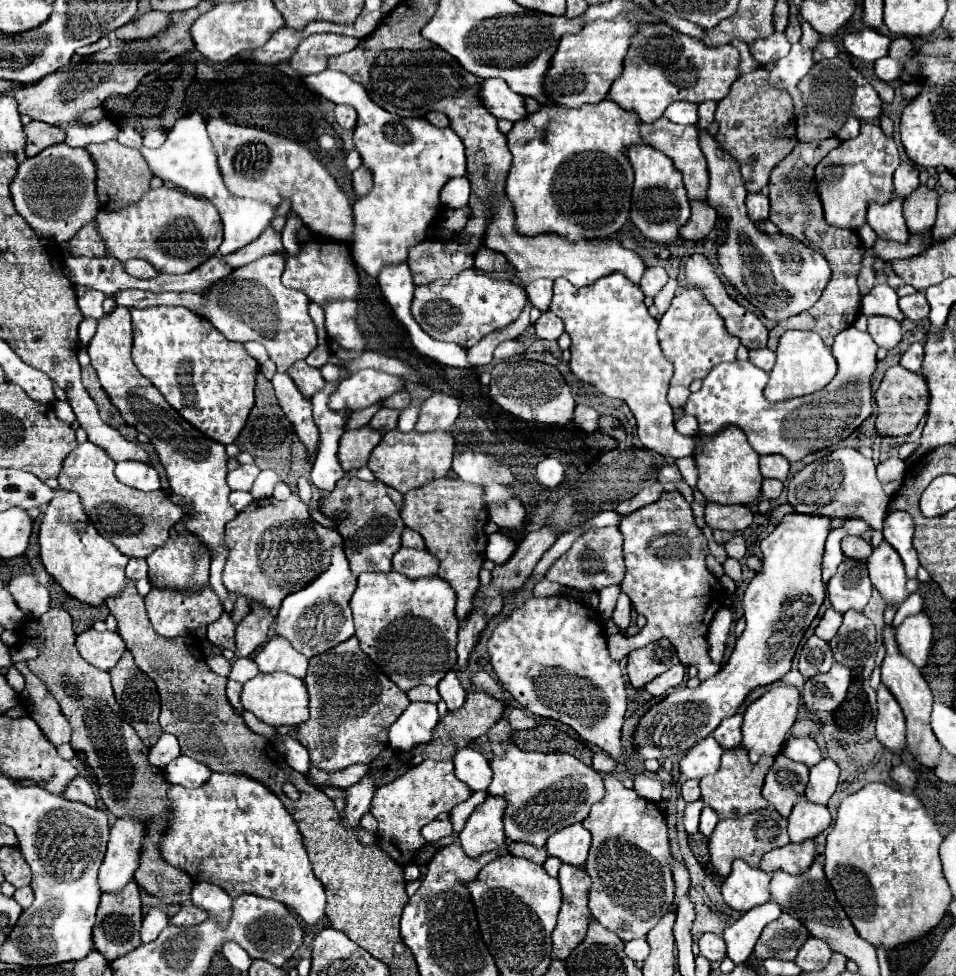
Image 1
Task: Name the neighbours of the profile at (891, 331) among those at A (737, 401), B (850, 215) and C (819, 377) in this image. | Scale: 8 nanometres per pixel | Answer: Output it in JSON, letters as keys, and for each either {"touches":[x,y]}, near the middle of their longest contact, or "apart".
{"A":{"touches":[872,338]},"B":"apart","C":"apart"}

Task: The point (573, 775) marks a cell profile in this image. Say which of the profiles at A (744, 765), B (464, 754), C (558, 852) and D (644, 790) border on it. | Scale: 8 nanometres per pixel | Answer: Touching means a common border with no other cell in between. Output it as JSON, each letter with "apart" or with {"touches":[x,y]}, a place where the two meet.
{"A":"apart","B":{"touches":[490,768]},"C":{"touches":[560,829]},"D":"apart"}

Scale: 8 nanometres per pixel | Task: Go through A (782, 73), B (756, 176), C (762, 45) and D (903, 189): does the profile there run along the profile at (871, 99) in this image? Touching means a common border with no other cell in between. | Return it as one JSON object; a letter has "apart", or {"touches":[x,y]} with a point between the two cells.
{"A":{"touches":[801,92]},"B":{"touches":[795,132]},"C":"apart","D":"apart"}

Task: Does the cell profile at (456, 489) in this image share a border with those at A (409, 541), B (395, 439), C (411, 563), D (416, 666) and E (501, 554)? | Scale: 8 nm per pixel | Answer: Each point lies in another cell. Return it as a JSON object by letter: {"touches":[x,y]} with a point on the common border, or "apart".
{"A":{"touches":[417,533]},"B":{"touches":[423,484]},"C":{"touches":[435,557]},"D":{"touches":[455,595]},"E":{"touches":[485,546]}}

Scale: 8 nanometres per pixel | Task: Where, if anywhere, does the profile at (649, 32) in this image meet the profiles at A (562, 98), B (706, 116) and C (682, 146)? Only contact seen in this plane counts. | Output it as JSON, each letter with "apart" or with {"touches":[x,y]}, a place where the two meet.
{"A":{"touches":[623,61]},"B":{"touches":[707,100]},"C":{"touches":[653,120]}}

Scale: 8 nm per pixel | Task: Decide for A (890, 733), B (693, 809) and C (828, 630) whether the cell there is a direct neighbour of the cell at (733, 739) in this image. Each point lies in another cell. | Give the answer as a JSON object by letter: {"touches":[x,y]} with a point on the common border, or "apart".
{"A":"apart","B":"apart","C":"apart"}

